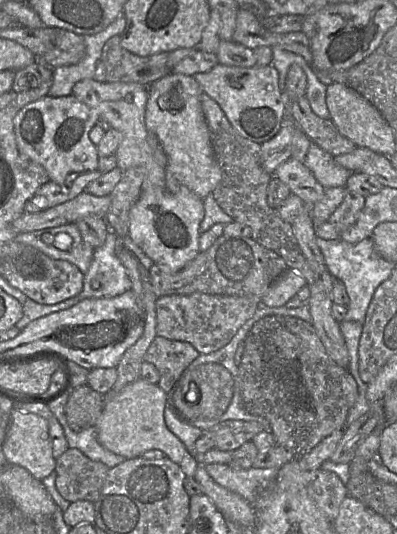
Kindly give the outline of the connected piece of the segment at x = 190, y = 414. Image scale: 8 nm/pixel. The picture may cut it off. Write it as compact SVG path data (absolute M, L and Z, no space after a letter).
M260 301L254 315L239 328L227 345L209 354L199 354L167 392L166 404L172 406L178 418L181 416L183 422L202 431L209 431L213 426L225 420L241 420L258 422L265 431L271 432L270 423L266 418L250 414L244 409L238 367L234 361L238 346L244 343L252 326L263 317L271 315L291 316L312 323L307 303L299 308L288 308L286 306L268 307Z

